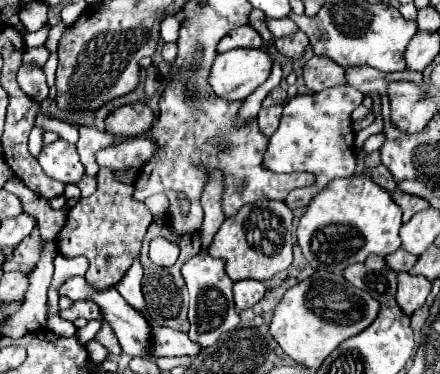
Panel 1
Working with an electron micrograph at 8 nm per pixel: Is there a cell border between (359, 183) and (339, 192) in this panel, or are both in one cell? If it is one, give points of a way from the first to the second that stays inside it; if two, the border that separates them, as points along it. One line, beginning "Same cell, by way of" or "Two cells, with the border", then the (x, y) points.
Same cell, by way of (347, 182)

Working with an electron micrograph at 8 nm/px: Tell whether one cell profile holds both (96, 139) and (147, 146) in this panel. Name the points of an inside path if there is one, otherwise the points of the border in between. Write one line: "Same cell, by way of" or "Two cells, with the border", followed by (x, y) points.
Two cells, with the border (99, 167), (97, 153), (100, 150), (130, 141), (132, 138)

